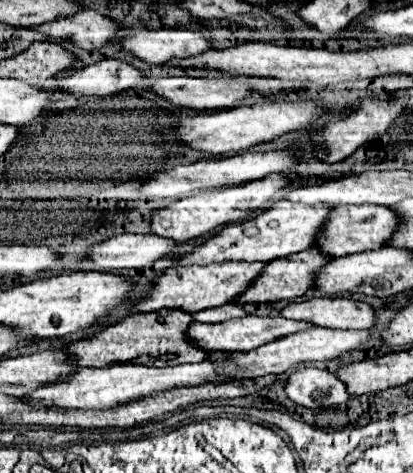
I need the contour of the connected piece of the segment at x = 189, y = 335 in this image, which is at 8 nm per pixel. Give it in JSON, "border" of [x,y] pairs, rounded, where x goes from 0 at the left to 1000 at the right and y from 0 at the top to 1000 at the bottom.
{"border":[[[600,666],[600,670],[586,670],[586,674],[557,674],[557,679],[542,679],[542,683],[518,683],[518,687],[499,687],[499,683],[479,683],[479,679],[465,679],[465,687],[455,691],[450,700],[450,717],[460,717],[465,729],[479,729],[484,738],[508,738],[508,742],[557,742],[557,738],[620,738],[625,729],[639,729],[639,725],[654,725],[692,704],[717,704],[717,700],[731,700],[731,696],[751,696],[760,687],[741,687],[736,679],[692,679],[688,670],[615,670],[615,666]]]}

